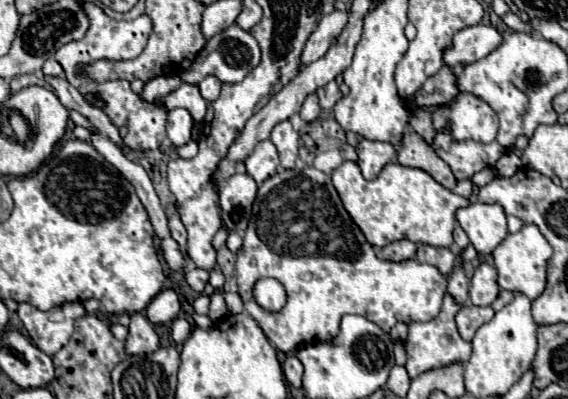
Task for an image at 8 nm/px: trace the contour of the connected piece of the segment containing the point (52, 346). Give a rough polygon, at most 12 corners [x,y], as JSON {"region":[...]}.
{"region":[[80,302],[60,306],[50,320],[32,304],[18,316],[32,342],[48,356],[72,336],[74,320],[84,316]]}

